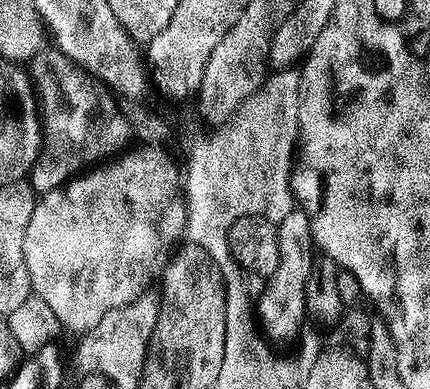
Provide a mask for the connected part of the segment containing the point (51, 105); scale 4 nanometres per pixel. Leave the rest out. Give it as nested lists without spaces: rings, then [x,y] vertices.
[[[41,50],[30,68],[44,130],[44,145],[30,180],[44,190],[67,184],[71,177],[83,173],[89,166],[115,157],[125,147],[123,144],[130,140],[127,120],[116,104],[104,104],[103,98],[88,81],[91,79],[58,50],[51,51]]]

